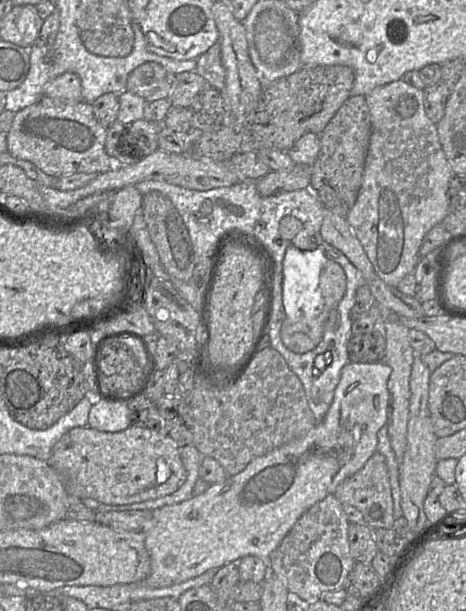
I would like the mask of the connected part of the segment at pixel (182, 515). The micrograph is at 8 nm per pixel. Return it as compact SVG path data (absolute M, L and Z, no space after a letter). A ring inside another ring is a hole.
M349 362L343 367L340 374L339 383L335 389L333 402L323 420L316 424L306 435L276 448L265 455L253 459L240 473L228 477L221 483L211 485L204 493L184 500L177 504L163 506L152 511L151 520L143 528L145 536L145 547L150 556L151 569L149 575L140 583L150 588L163 588L181 583L191 578L197 577L211 569L219 569L228 563L237 563L245 556L257 556L266 562L269 567L270 554L278 547L283 538L288 534L296 521L314 504L324 499L330 494L334 494L337 486L347 477L360 470L368 459L377 451L378 431L387 426L389 417L390 393L388 390L388 380L392 369L384 362L375 363L353 363Z

